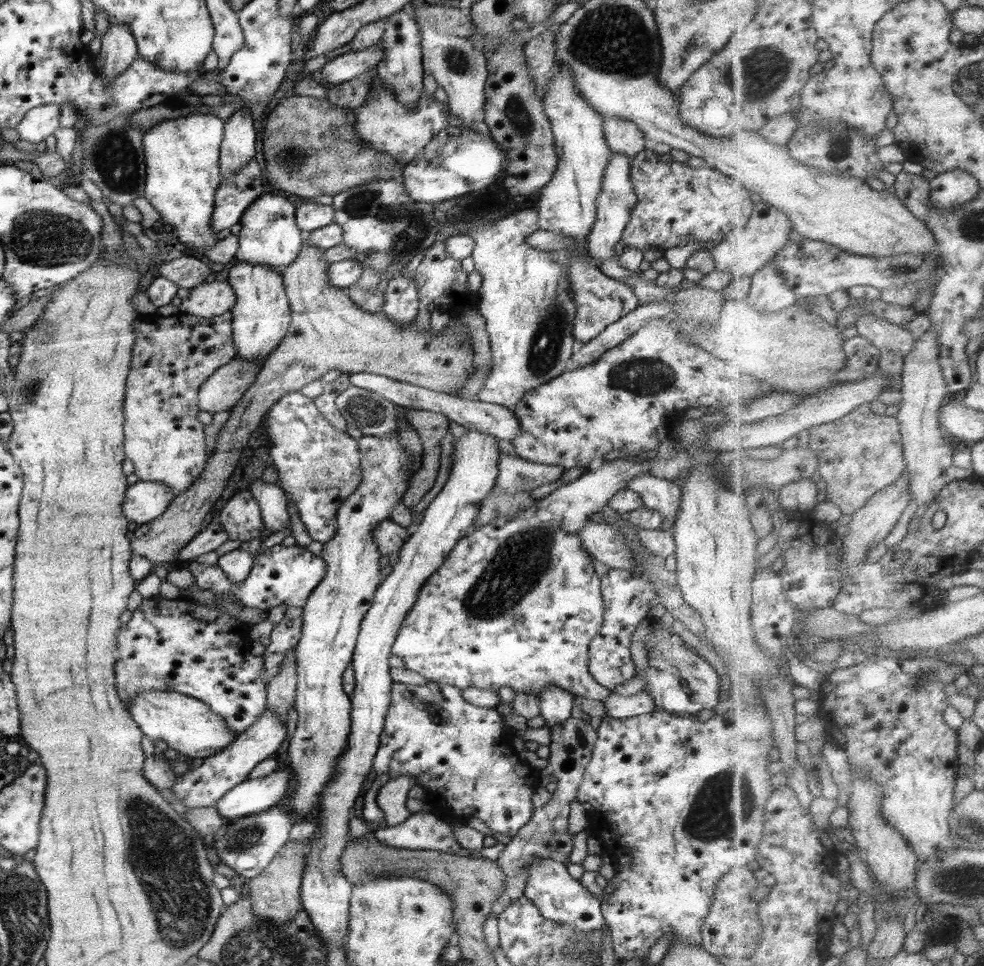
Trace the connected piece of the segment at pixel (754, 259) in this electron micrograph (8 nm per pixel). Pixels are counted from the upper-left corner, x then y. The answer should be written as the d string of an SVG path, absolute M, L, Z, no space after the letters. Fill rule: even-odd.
M765 201L758 203L754 217L744 230L742 228L731 230L722 241L708 247L714 258L715 270L753 278L772 263L776 255L790 243L794 230L794 224L786 212Z

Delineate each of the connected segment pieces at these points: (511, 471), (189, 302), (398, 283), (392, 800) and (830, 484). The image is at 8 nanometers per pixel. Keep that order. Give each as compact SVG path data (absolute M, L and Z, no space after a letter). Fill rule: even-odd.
M500 452L498 458L498 478L493 488L506 490L506 493L518 493L524 489L554 482L561 478L565 468L534 463L524 458Z
M228 281L202 283L190 289L188 298L181 300L179 310L200 318L210 318L234 308L236 294Z
M406 265L402 268L401 274L387 282L384 289L382 311L398 328L408 326L416 318L421 307L416 281L403 276L405 268Z
M400 775L379 788L376 803L385 815L387 826L402 824L412 813L406 808L406 799L416 785L414 778Z
M873 403L860 405L841 421L812 427L810 433L810 447L820 456L824 494L841 508L843 515L857 513L874 494L896 484L908 471L902 423L897 417L877 414Z

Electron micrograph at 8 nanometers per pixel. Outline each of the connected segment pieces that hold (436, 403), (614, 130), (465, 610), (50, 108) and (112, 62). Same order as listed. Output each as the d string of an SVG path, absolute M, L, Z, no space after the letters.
M366 372L350 373L350 384L362 387L380 394L384 398L396 404L398 408L408 408L417 410L426 410L448 416L456 424L464 426L468 430L478 430L495 436L497 439L514 440L518 434L522 433L517 415L509 408L500 404L474 401L469 397L456 397L448 392L438 392L424 387L416 386L412 383L395 381L387 376Z
M603 117L602 129L612 153L626 155L631 159L651 146L643 132L632 121L616 117Z
M616 454L608 457L598 470L588 469L574 482L564 483L547 496L538 499L538 504L534 504L532 508L528 508L520 514L514 514L514 517L496 518L494 522L473 529L468 535L462 537L452 552L448 553L442 565L426 579L422 590L418 591L418 599L407 612L405 621L402 622L402 627L396 636L392 654L403 659L407 670L420 674L428 681L448 684L460 690L462 688L480 688L499 692L500 687L508 687L517 693L537 695L548 686L556 686L570 692L573 696L579 695L586 699L604 701L611 691L598 684L588 669L590 644L601 632L603 626L604 599L601 593L600 577L594 571L593 558L582 548L580 529L588 525L591 514L600 512L600 509L604 509L608 505L608 501L619 490L626 489L628 480L649 473L650 467L645 465L645 462L635 456L624 457Z
M60 104L34 107L24 115L15 131L22 141L34 144L43 142L50 135L54 135L54 131L59 127L61 110Z
M110 24L101 42L99 54L103 67L100 75L104 77L104 81L112 81L120 77L132 62L140 57L135 38L128 29L128 25Z

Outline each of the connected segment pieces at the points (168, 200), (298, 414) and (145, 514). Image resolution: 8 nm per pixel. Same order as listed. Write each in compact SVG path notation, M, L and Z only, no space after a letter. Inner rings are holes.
M196 112L160 122L158 126L150 128L143 135L143 149L145 157L145 190L144 197L150 201L158 211L161 219L174 228L178 240L185 244L190 253L190 248L200 252L218 244L218 231L210 228L210 220L214 211L215 193L221 184L219 149L223 140L225 122L211 113Z
M302 392L285 394L264 417L262 429L270 441L270 465L277 469L277 483L291 494L300 520L308 534L321 543L336 534L336 513L342 501L350 496L362 481L359 442L348 432L336 430L320 415L312 398Z
M138 481L128 485L122 501L122 514L140 525L158 518L174 499L175 492L160 482Z

